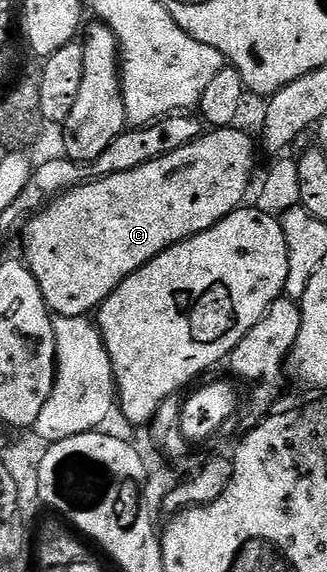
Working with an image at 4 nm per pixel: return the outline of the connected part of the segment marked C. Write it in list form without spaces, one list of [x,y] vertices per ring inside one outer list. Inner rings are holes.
[[[233,126],[209,131],[162,158],[154,158],[154,162],[146,162],[146,166],[138,166],[138,170],[110,174],[104,180],[73,188],[45,204],[31,217],[22,228],[22,259],[40,284],[49,313],[56,316],[88,316],[95,313],[101,302],[127,276],[146,266],[146,262],[187,236],[210,230],[210,226],[222,222],[222,218],[241,207],[245,203],[248,183],[252,180],[258,144],[238,129]]]

